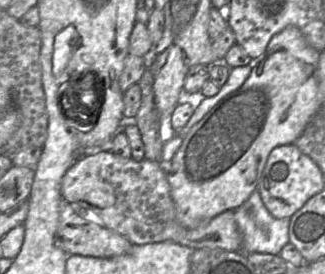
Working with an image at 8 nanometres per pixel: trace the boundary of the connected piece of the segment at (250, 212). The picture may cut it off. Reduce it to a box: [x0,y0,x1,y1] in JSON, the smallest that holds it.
[233,188,290,255]

